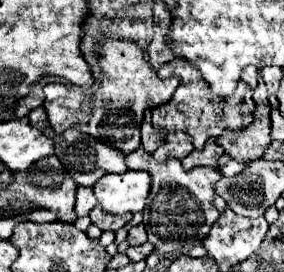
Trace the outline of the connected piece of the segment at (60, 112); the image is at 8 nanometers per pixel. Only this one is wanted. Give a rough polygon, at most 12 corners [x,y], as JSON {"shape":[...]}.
{"shape":[[107,38],[103,84],[43,88],[55,132],[77,128],[129,154],[143,112],[169,102],[139,46]]}

